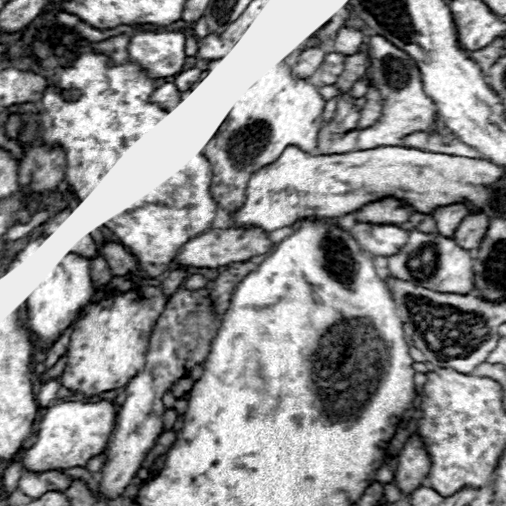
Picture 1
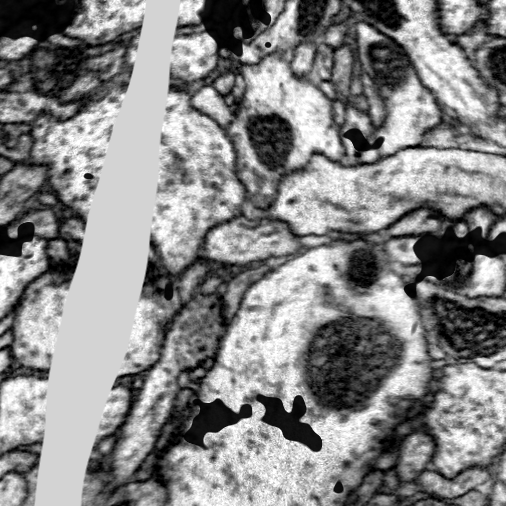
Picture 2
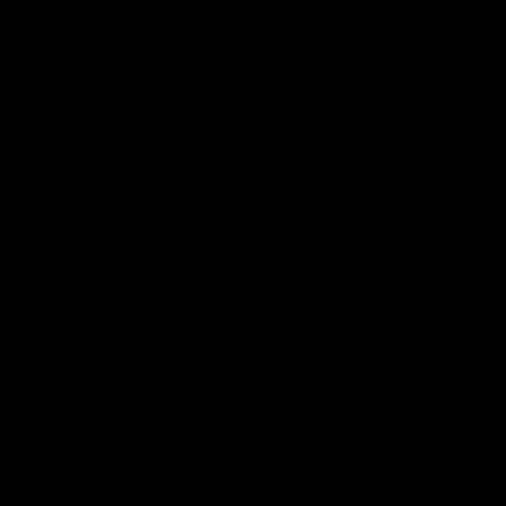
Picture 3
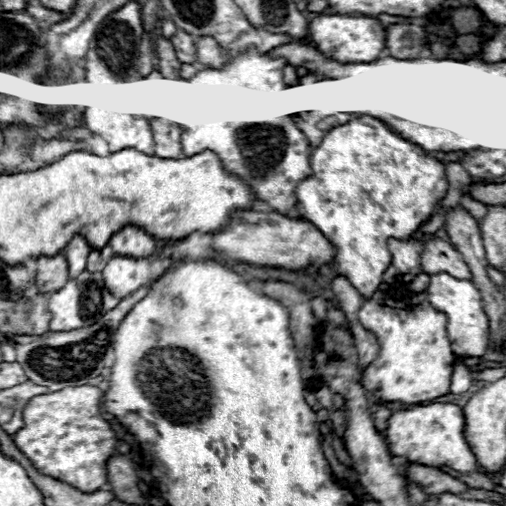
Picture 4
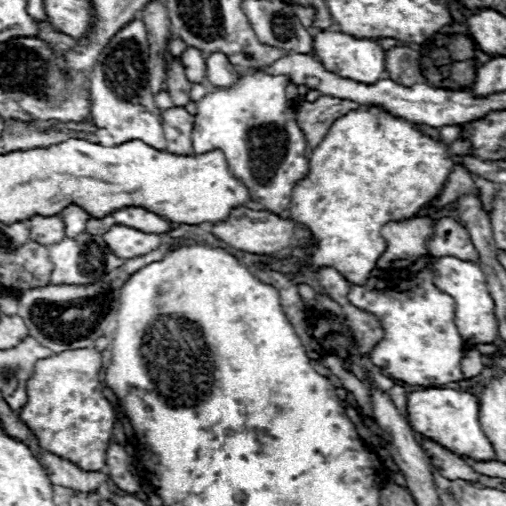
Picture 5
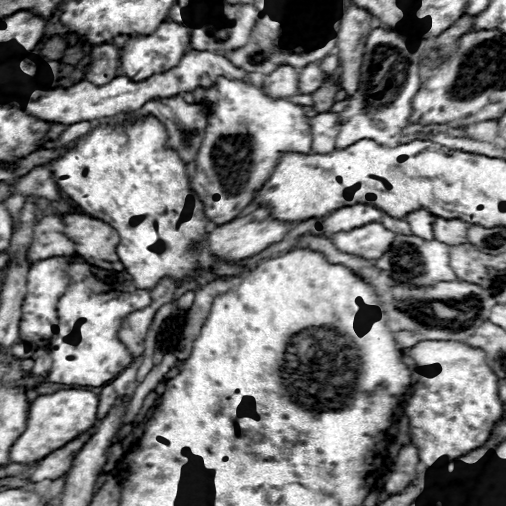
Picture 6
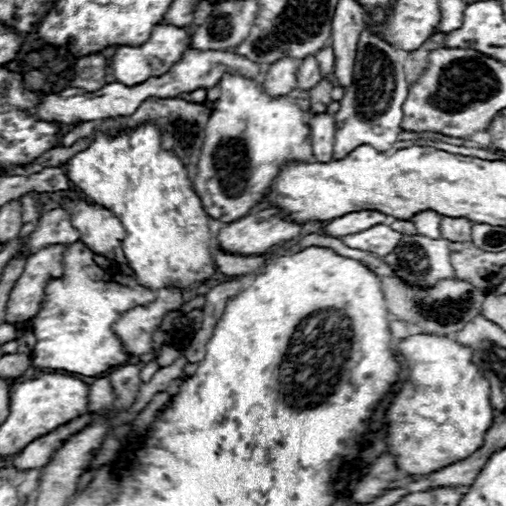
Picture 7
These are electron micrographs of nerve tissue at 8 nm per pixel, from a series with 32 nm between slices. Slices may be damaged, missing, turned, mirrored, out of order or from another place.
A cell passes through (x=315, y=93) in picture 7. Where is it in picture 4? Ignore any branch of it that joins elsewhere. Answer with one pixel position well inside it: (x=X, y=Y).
(x=167, y=64)

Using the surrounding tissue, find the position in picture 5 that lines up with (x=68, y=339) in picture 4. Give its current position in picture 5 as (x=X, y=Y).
(x=69, y=292)

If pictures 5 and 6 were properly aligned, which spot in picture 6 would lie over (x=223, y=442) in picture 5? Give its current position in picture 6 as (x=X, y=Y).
(x=289, y=444)

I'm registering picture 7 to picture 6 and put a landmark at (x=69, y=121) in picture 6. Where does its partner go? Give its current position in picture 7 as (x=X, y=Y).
(x=69, y=123)

